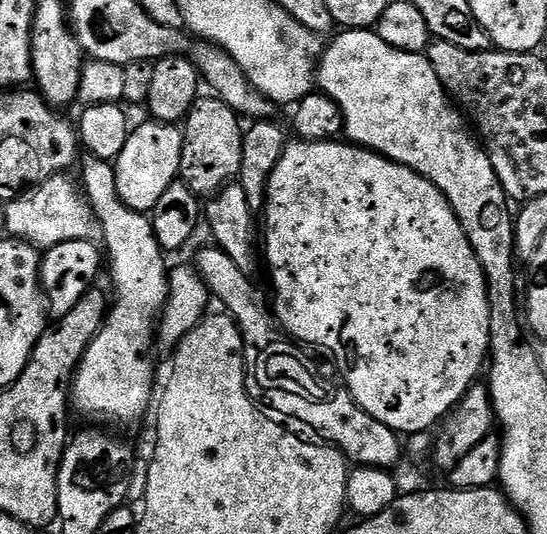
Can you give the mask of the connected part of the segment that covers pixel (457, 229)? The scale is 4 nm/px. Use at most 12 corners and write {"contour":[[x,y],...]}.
{"contour":[[291,140],[266,184],[281,332],[433,430],[483,372],[486,276],[448,199]]}

